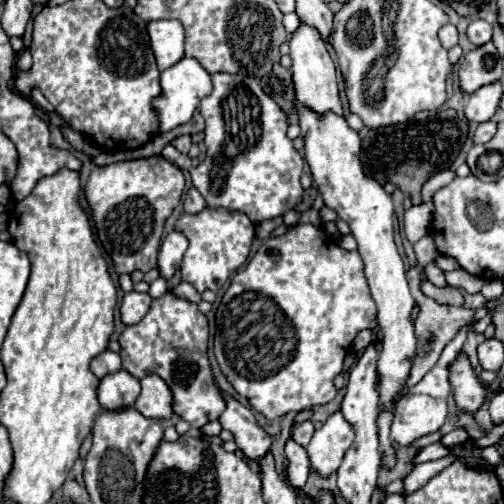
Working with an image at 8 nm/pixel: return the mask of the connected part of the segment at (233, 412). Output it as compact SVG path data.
M228 394L222 396L226 400L226 412L220 416L222 428L234 434L234 440L246 458L260 460L262 456L266 456L266 452L270 452L270 436L256 424L256 418L250 408L242 406Z

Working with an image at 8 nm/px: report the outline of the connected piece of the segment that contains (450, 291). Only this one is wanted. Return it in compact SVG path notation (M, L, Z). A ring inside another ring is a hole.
M428 280L422 282L422 292L436 300L438 304L450 304L450 306L464 306L464 296L456 288L436 288Z

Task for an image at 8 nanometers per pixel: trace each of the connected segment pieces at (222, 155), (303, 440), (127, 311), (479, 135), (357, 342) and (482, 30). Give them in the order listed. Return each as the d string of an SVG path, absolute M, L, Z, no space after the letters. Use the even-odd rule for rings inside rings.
M218 72L212 76L214 90L200 102L200 112L206 120L206 158L200 166L190 170L194 186L204 196L210 208L230 208L244 212L254 224L282 216L300 204L304 188L300 184L300 174L304 168L304 158L294 150L292 140L286 136L286 114L274 104L270 96L264 94L260 82L246 74L226 74Z
M308 420L308 422L302 422L302 424L298 424L298 426L294 428L292 440L294 440L296 444L300 444L300 446L308 446L312 434L314 434L314 426L312 426L312 422Z
M134 290L126 292L122 298L122 304L120 304L122 324L126 324L126 326L138 324L146 316L146 312L150 310L150 304L152 304L152 298L148 294L140 294Z
M490 120L490 122L484 122L478 126L476 134L474 134L474 144L486 144L496 132L496 122Z
M371 330L360 331L353 342L353 347L355 351L364 350L372 342L372 332Z
M474 20L468 26L468 38L472 44L482 46L486 42L490 42L492 38L492 24L488 24L486 20Z

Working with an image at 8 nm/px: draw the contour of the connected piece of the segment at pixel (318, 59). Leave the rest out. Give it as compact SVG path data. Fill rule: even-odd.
M300 22L298 30L290 38L290 58L292 58L290 72L292 72L298 102L312 108L314 112L320 112L320 114L324 110L332 110L336 114L342 114L342 104L338 98L336 66L328 54L324 40L320 38L320 32L314 26L306 26Z

